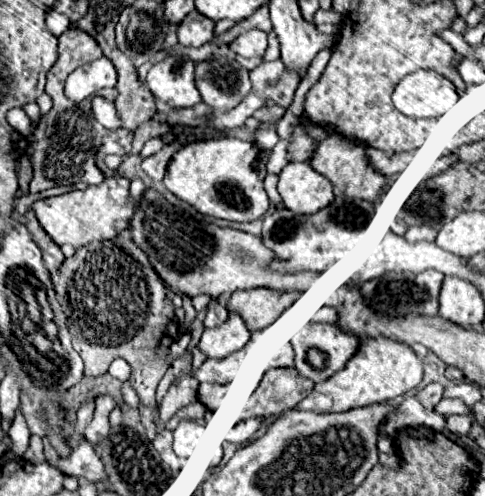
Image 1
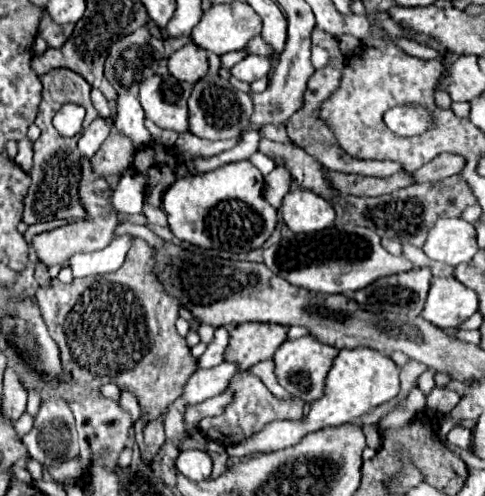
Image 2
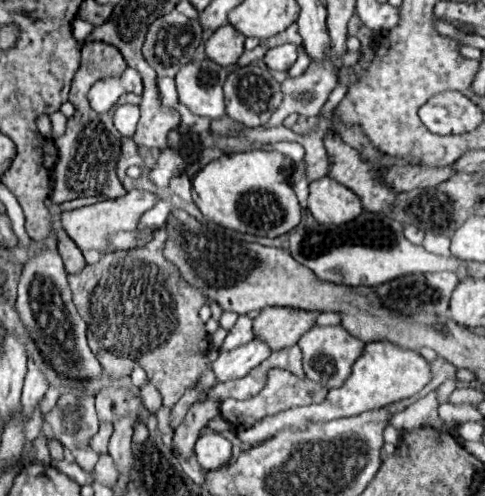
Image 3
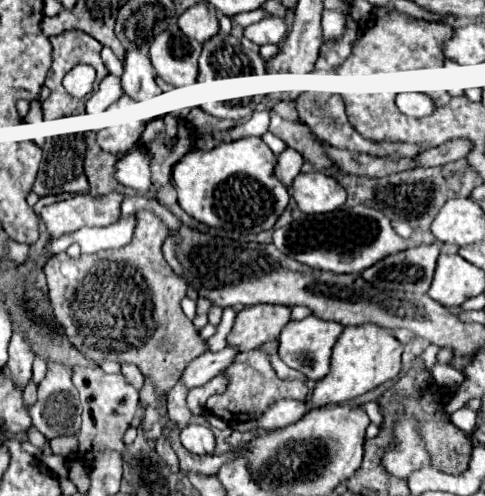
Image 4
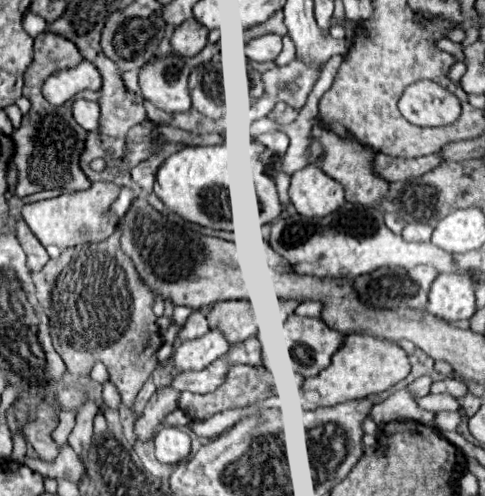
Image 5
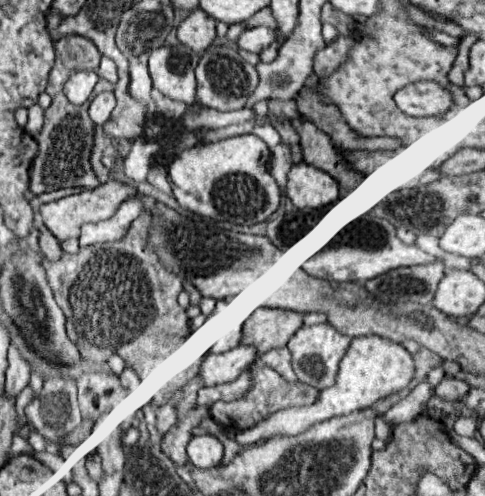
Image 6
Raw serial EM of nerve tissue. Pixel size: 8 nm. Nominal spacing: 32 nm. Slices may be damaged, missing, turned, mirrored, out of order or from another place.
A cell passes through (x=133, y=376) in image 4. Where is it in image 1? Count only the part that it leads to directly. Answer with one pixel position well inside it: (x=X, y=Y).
(x=131, y=399)

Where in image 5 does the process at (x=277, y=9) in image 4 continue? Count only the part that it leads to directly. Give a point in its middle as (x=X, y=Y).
(x=276, y=25)

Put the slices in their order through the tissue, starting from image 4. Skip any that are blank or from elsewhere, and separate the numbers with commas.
4, 2, 6, 3, 5, 1

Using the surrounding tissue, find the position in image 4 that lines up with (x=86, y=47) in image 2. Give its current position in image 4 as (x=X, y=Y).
(x=97, y=6)

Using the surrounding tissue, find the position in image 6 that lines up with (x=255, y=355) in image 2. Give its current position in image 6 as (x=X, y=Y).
(x=269, y=343)

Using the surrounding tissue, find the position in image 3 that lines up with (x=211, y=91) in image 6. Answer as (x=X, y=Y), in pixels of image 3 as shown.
(x=238, y=107)

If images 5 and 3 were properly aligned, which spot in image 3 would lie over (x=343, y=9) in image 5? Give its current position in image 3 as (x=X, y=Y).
(x=359, y=19)

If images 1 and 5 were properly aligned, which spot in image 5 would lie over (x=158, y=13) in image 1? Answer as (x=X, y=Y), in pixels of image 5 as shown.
(x=151, y=19)

